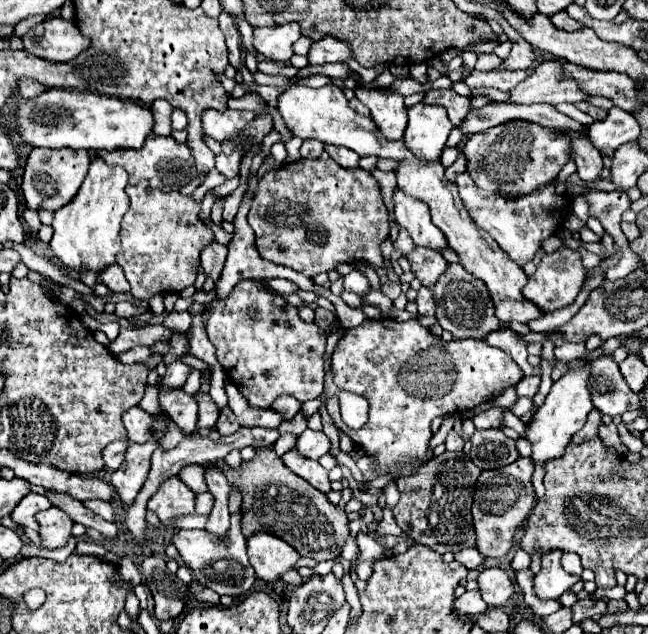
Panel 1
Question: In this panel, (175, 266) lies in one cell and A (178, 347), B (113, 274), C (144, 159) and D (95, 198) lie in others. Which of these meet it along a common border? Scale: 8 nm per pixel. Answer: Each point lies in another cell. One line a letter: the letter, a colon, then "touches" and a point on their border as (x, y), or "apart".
A: apart
B: touches (123, 272)
C: touches (163, 190)
D: touches (121, 222)

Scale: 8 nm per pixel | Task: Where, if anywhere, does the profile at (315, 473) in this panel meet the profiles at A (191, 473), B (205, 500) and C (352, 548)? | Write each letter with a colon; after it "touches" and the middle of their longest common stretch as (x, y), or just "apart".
A: apart
B: apart
C: apart

